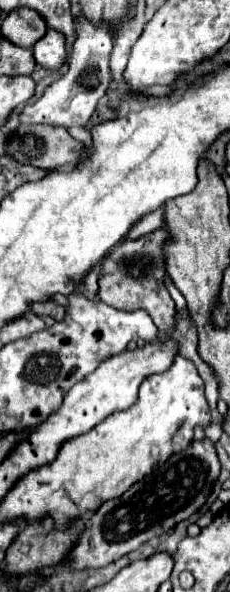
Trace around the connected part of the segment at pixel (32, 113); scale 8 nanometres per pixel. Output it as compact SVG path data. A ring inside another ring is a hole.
M79 16L79 22L81 22L81 28L79 28L77 40L73 44L73 52L71 52L71 60L69 60L69 72L61 80L55 80L53 84L49 84L45 88L43 98L39 98L35 104L25 106L25 110L21 112L21 122L23 124L51 124L51 126L63 126L63 128L69 128L69 126L87 128L87 124L89 124L89 120L91 120L91 116L97 108L97 102L105 96L105 92L109 88L109 82L111 82L109 52L113 48L111 46L113 36L109 34L109 30L105 26L93 26L85 16Z

